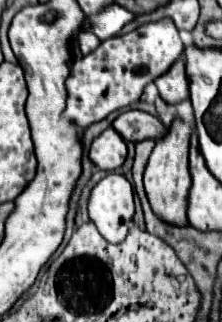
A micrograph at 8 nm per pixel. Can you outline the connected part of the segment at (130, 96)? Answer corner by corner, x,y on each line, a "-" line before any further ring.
170,19
150,21
126,35
102,41
90,55
74,61
70,77
66,79
68,97
64,115
70,117
78,129
84,129
94,121
104,119
108,113
138,101
144,87
166,73
182,51
184,43

